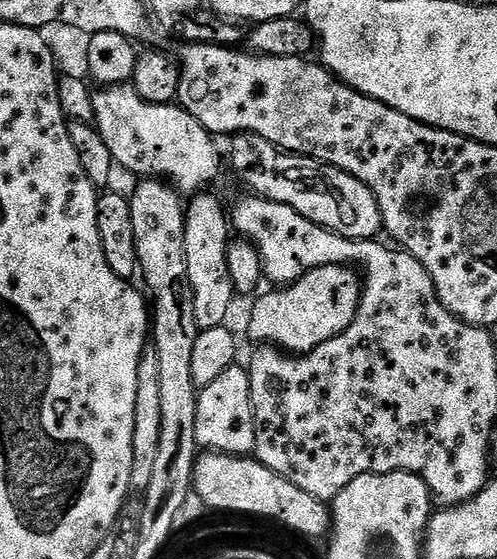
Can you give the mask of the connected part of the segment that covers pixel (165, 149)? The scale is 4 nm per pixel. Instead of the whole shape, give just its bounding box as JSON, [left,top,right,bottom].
[91,83,219,197]

